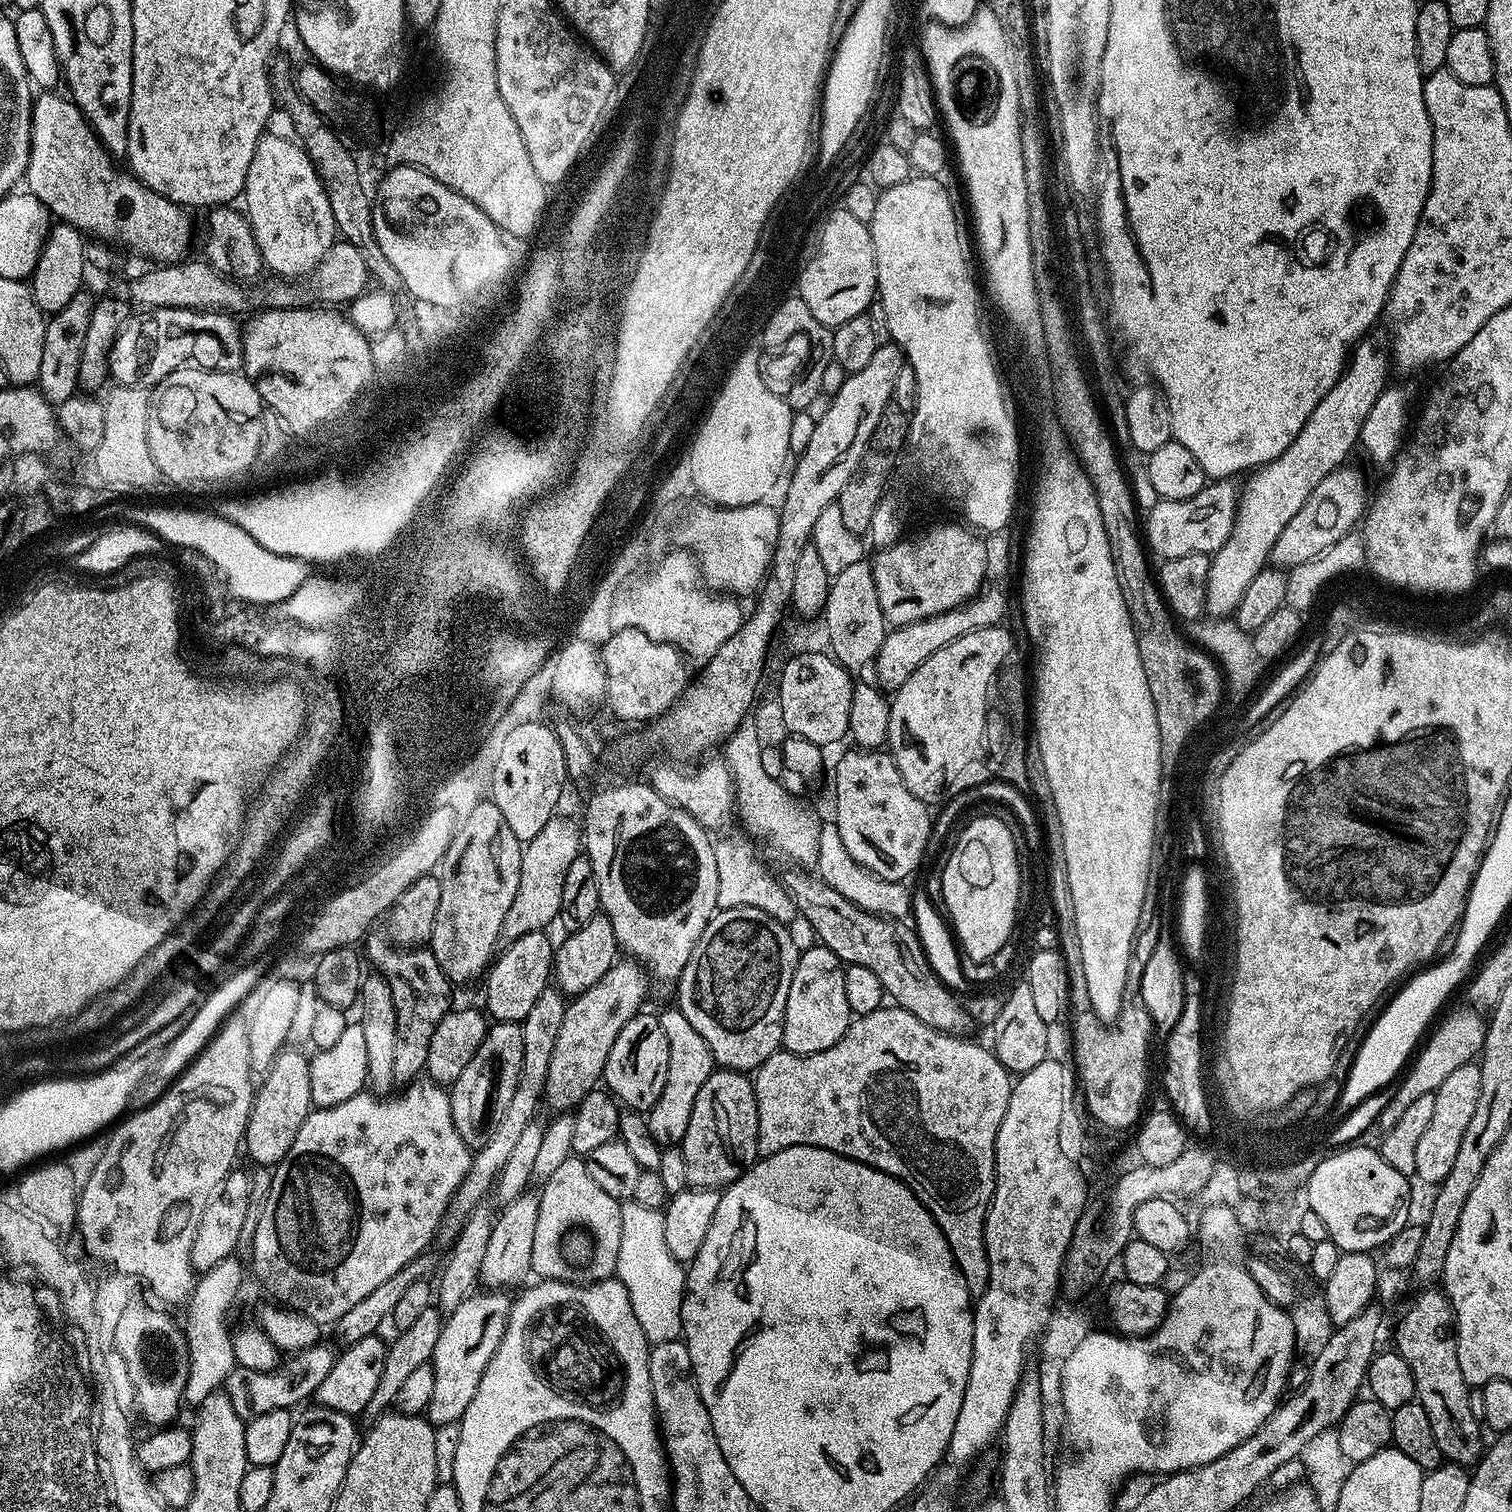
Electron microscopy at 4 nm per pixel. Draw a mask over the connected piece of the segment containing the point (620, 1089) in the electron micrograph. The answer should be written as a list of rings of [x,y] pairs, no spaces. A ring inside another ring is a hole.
[[[644,1010],[630,1018],[630,1022],[622,1026],[622,1030],[618,1030],[618,1038],[614,1038],[614,1046],[610,1046],[610,1054],[606,1058],[602,1084],[625,1109],[646,1114],[654,1106],[654,1102],[662,1098],[662,1086],[666,1086],[666,1070],[670,1070],[670,1042],[666,1042],[666,1030],[662,1030],[659,1015],[651,1016]]]

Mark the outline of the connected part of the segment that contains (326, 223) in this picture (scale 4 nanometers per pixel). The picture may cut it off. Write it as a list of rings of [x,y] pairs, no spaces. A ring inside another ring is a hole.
[[[271,132],[260,137],[250,160],[242,194],[244,203],[246,202],[244,213],[255,236],[255,244],[260,250],[263,265],[274,271],[271,273],[296,282],[301,279],[300,276],[307,277],[316,271],[317,265],[329,252],[330,246],[336,243],[338,231],[330,200],[315,170],[313,157],[309,156],[299,143],[292,142]]]

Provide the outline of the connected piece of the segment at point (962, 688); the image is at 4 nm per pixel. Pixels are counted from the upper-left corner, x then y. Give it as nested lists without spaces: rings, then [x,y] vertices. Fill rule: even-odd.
[[[1004,626],[970,630],[970,634],[962,634],[962,638],[954,638],[954,642],[950,642],[950,646],[942,646],[942,650],[930,654],[930,658],[926,658],[926,662],[922,662],[922,666],[918,666],[918,670],[914,670],[914,674],[910,674],[910,678],[906,678],[906,682],[902,682],[902,686],[895,689],[889,706],[889,728],[886,748],[887,751],[891,752],[894,762],[898,766],[898,774],[902,774],[902,782],[906,782],[910,794],[914,794],[925,804],[936,806],[941,802],[951,801],[952,797],[958,795],[959,792],[965,792],[971,788],[976,788],[980,784],[988,783],[993,775],[994,768],[988,765],[988,695],[993,695],[1000,667],[1012,649],[1014,649],[1012,636],[1004,629]]]

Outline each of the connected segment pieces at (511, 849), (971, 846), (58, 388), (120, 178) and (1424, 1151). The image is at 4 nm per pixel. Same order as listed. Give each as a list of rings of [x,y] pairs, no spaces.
[[[493,803],[476,811],[459,843],[459,851],[450,857],[450,869],[440,880],[438,914],[434,914],[430,941],[438,966],[456,986],[470,983],[475,976],[483,977],[497,955],[502,922],[514,903],[514,894],[518,894],[522,851],[522,841],[514,838],[514,830],[506,826],[502,810]]]
[[[980,816],[962,828],[959,829],[960,837],[948,861],[942,865],[943,911],[963,955],[984,961],[989,960],[1003,946],[1006,938],[1016,928],[1016,907],[1020,904],[1020,860],[1016,857],[1016,840],[1011,830],[998,817]]]
[[[82,290],[70,298],[70,306],[55,313],[45,323],[44,345],[42,346],[42,366],[38,366],[36,384],[38,391],[48,399],[49,404],[57,406],[77,395],[80,388],[80,363],[82,362],[82,346],[86,338],[86,330],[90,327],[90,314],[94,296],[88,290]]]
[[[56,90],[41,91],[32,102],[32,145],[28,148],[28,169],[23,178],[27,191],[42,201],[53,217],[73,224],[82,234],[93,232],[93,237],[113,245],[121,244],[140,256],[149,256],[152,262],[183,261],[192,244],[192,220],[188,217],[191,215],[181,205],[147,188],[127,171],[119,172],[112,165],[113,157],[105,152],[80,108],[67,95],[59,96],[58,93]]]
[[[1476,1062],[1458,1066],[1458,1070],[1447,1076],[1442,1086],[1438,1086],[1434,1093],[1434,1114],[1430,1117],[1430,1126],[1426,1126],[1416,1147],[1414,1166],[1417,1181],[1438,1186],[1446,1178],[1446,1174],[1450,1174],[1454,1158],[1458,1154],[1458,1145],[1462,1143],[1462,1134],[1466,1134],[1466,1126],[1470,1126],[1470,1118],[1478,1107],[1478,1089],[1481,1086],[1482,1074],[1479,1063]]]

